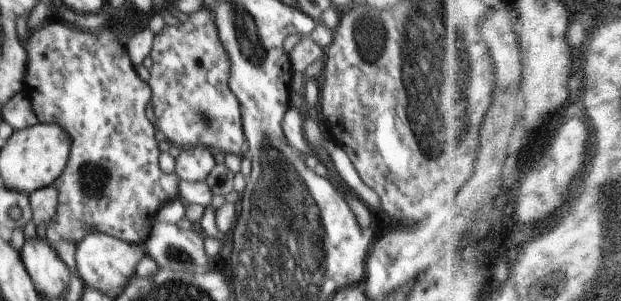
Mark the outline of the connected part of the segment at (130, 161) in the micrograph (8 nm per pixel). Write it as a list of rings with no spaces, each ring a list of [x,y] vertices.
[[[48,20],[40,27],[37,27],[29,32],[25,37],[25,51],[27,51],[27,75],[25,75],[25,93],[31,107],[37,115],[39,123],[57,123],[69,137],[71,137],[71,149],[69,159],[65,169],[61,175],[54,181],[54,186],[58,189],[58,203],[55,211],[55,217],[51,219],[51,223],[46,226],[47,241],[54,245],[55,242],[68,241],[75,246],[81,239],[85,239],[85,235],[89,235],[92,231],[95,233],[102,233],[124,241],[128,244],[144,244],[149,239],[149,233],[153,229],[155,218],[159,209],[169,201],[179,201],[186,206],[188,203],[179,195],[179,180],[180,178],[175,173],[165,173],[159,167],[159,157],[161,151],[158,147],[159,143],[155,138],[155,127],[151,121],[147,119],[147,105],[151,101],[151,89],[149,84],[143,81],[137,71],[135,65],[130,60],[126,47],[121,44],[119,38],[113,31],[102,31],[101,33],[92,33],[88,31],[81,31],[74,25],[69,25],[64,22],[53,22]]]

